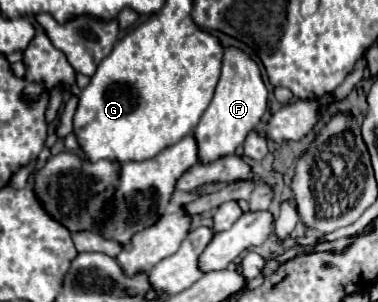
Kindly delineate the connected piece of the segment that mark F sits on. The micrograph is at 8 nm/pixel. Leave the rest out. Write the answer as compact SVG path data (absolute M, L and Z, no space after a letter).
M228 46L224 52L222 74L220 74L220 82L216 86L214 98L194 130L194 138L198 140L200 160L212 162L220 156L234 154L236 148L248 136L248 132L258 126L266 110L268 110L268 90L264 86L258 64L240 48Z

